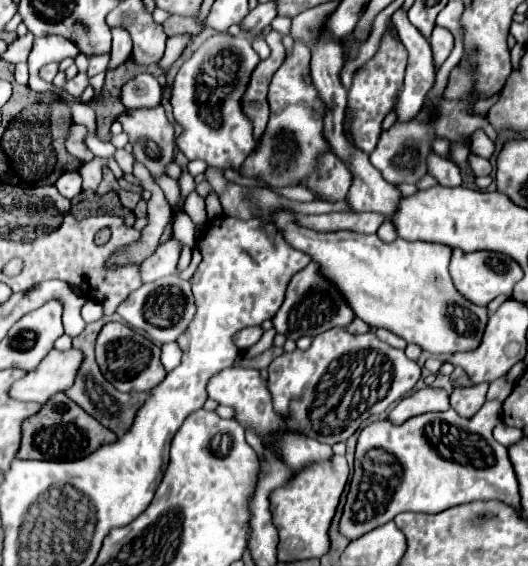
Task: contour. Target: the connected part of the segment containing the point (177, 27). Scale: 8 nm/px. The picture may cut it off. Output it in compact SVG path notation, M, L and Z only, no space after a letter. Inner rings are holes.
M170 16L162 26L164 26L164 32L166 32L168 36L182 34L182 32L190 32L192 38L194 38L194 36L198 36L198 34L202 32L200 24L196 24L196 22L190 20L190 18L180 18L180 16Z

